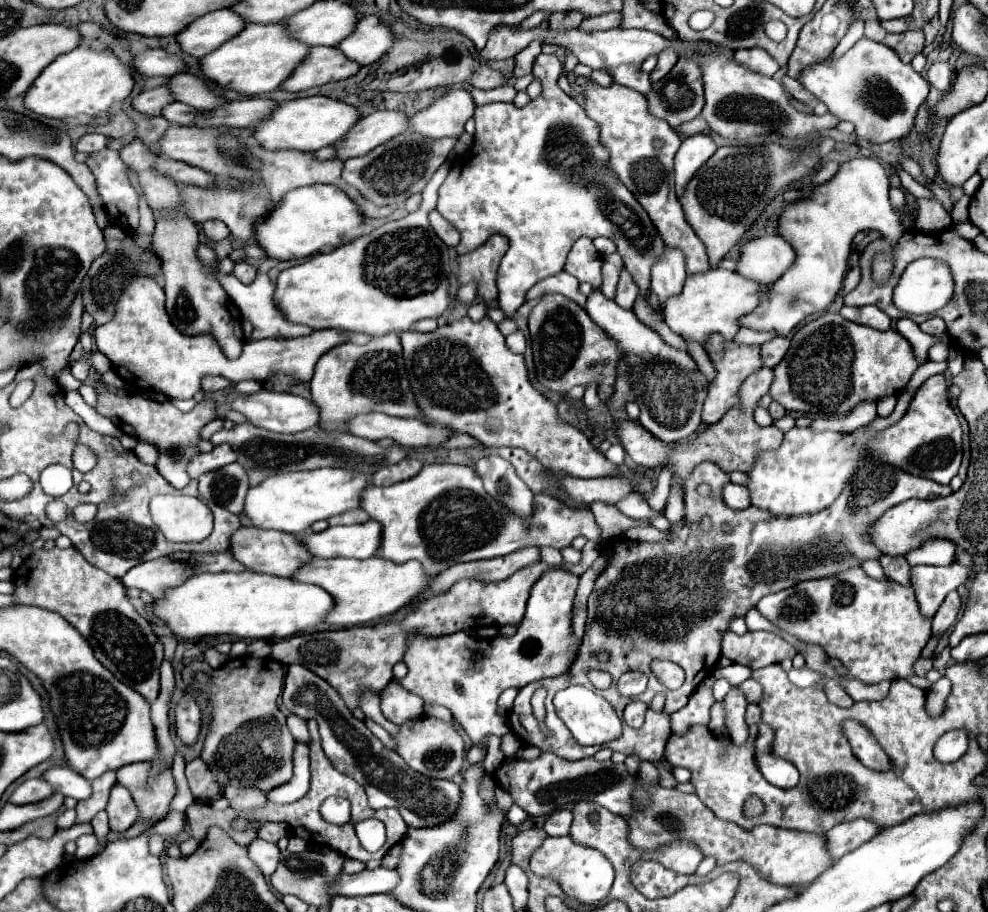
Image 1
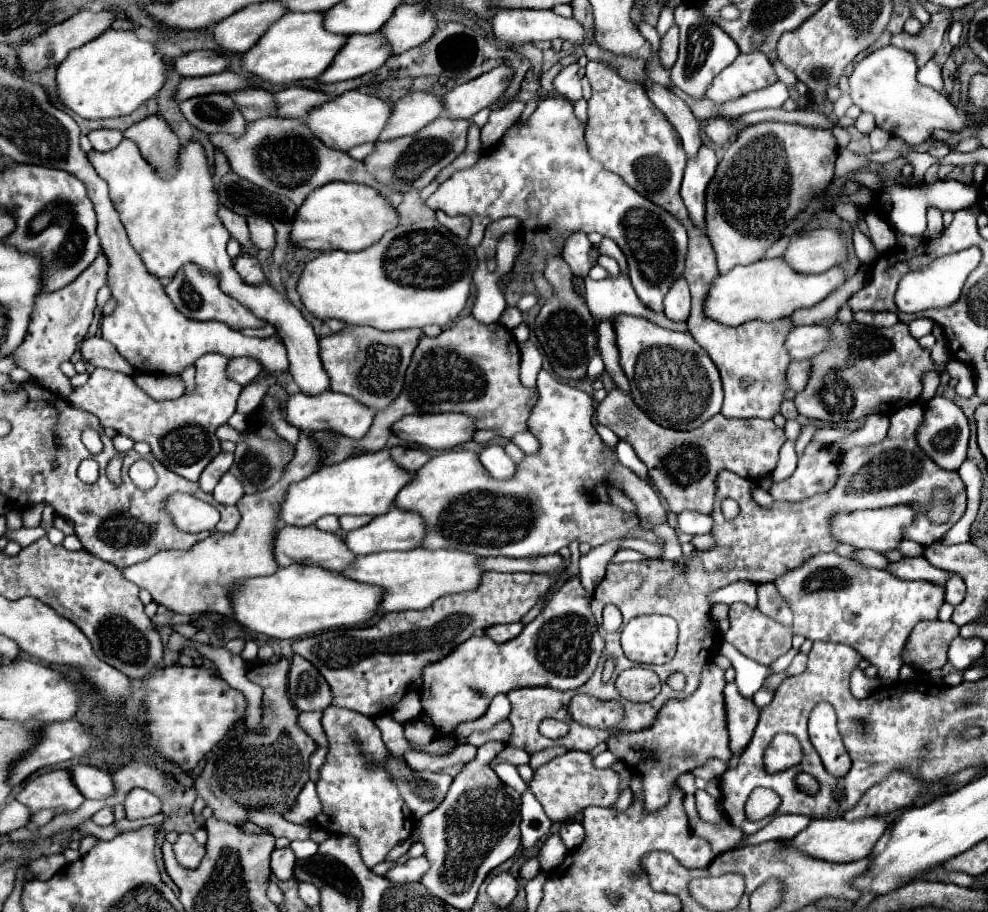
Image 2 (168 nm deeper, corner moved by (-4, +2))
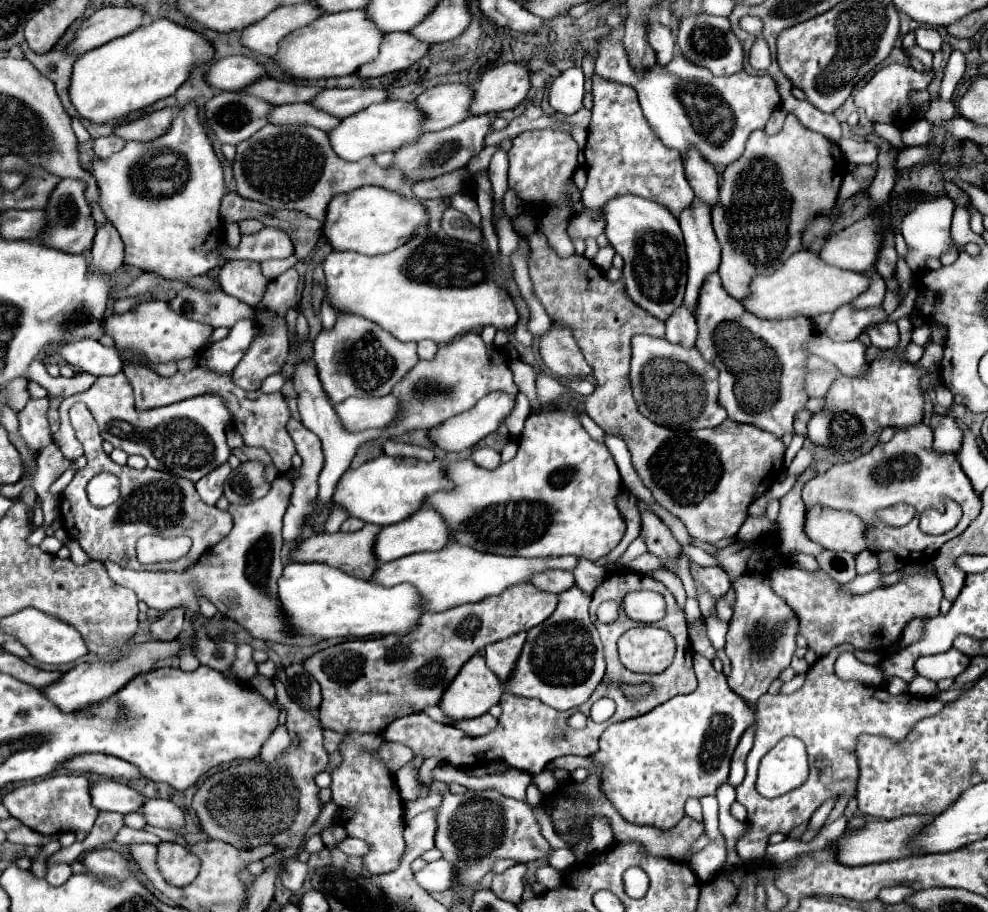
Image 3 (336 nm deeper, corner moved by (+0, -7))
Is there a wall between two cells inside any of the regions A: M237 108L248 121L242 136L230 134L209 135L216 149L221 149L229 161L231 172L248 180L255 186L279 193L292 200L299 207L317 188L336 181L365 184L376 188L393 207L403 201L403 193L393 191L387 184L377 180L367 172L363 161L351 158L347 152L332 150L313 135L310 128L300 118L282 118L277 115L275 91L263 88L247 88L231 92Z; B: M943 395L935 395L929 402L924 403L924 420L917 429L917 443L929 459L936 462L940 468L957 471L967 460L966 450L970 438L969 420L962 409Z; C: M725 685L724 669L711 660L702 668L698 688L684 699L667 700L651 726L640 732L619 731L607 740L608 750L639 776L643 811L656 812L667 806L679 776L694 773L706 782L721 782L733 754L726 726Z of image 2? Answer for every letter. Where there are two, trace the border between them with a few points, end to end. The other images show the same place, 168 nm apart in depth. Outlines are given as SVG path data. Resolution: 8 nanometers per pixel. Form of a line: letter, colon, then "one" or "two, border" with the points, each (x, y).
A: two, border (277, 116), (263, 117), (252, 120), (249, 123)
B: one
C: two, border (726, 763), (713, 758), (692, 772)

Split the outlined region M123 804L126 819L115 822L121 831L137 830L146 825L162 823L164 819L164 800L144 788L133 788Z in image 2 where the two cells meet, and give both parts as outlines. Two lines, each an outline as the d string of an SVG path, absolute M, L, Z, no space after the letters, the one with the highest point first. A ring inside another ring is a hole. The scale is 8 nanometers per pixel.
M133 788L133 790L126 795L123 804L126 819L130 821L149 819L156 815L163 814L164 800L161 800L156 794L144 788Z
M156 815L155 817L151 817L149 819L139 819L136 821L130 821L127 819L123 819L120 821L116 821L115 824L121 831L129 831L129 830L137 830L139 828L143 828L146 825L153 825L155 823L162 823L164 816Z

